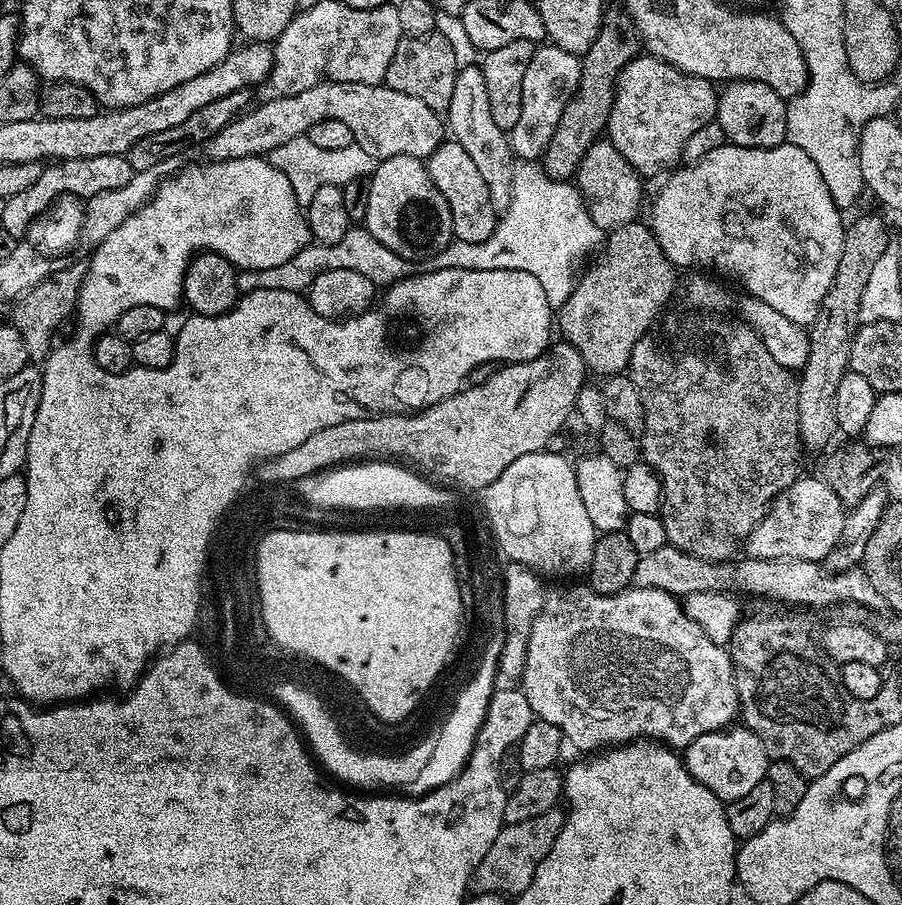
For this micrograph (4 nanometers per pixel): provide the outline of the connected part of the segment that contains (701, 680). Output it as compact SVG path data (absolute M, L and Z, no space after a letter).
M572 584L569 588L556 588L547 593L544 610L537 616L534 626L530 630L530 638L526 646L526 662L524 672L518 681L519 687L526 694L526 702L530 702L530 710L537 720L556 726L563 739L581 748L581 753L592 754L597 750L611 748L622 744L640 742L647 738L652 742L659 742L673 750L683 750L694 738L702 734L719 732L737 719L740 703L736 697L736 679L732 676L732 657L723 644L710 642L710 638L684 613L681 601L677 597L666 594L662 590L653 588L637 588L629 586L616 593L598 593L583 584Z

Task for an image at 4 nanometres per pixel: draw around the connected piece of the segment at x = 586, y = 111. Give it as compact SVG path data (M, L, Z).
M620 6L612 9L609 7L604 13L598 36L580 57L580 81L576 93L564 107L562 118L542 153L543 170L552 180L571 181L575 177L586 150L590 150L590 146L607 129L608 109L617 76L641 48L640 37L637 36L636 27L627 11Z

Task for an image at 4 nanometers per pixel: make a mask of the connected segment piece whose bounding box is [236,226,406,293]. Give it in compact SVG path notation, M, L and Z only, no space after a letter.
M352 226L347 234L336 245L324 245L309 242L305 248L298 250L290 262L282 262L282 266L270 266L270 270L241 271L236 278L236 285L241 293L254 290L278 290L279 292L303 293L314 282L319 272L326 270L358 270L358 274L366 274L370 282L377 286L395 284L406 275L406 261L394 250L382 246L378 238L374 238L363 226Z

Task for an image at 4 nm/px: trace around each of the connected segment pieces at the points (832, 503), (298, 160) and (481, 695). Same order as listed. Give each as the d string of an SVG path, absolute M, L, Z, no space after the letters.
M801 475L772 501L768 513L756 521L752 533L743 541L747 555L753 560L770 558L802 558L822 562L836 548L844 529L846 506L840 495L819 475Z
M308 136L290 138L290 142L282 142L282 146L267 153L266 158L278 170L282 170L282 174L286 174L286 178L290 178L290 186L294 190L296 201L301 206L309 205L314 194L322 186L331 184L343 186L355 180L371 177L372 171L376 169L378 163L377 157L373 153L362 150L360 145L355 142L342 150L321 150L320 147L314 146L314 142L310 142Z
M484 664L484 672L476 676L476 684L472 684L472 688L468 688L464 696L460 696L460 704L456 704L456 716L448 720L448 728L444 728L444 736L440 736L440 744L436 744L436 752L432 752L432 764L428 764L424 772L418 773L418 778L414 778L406 785L409 797L427 796L428 793L446 786L446 782L460 775L460 771L464 769L470 758L478 730L486 718L488 699L492 697L494 685L497 683L495 680L498 680L498 670L493 668L492 664Z

